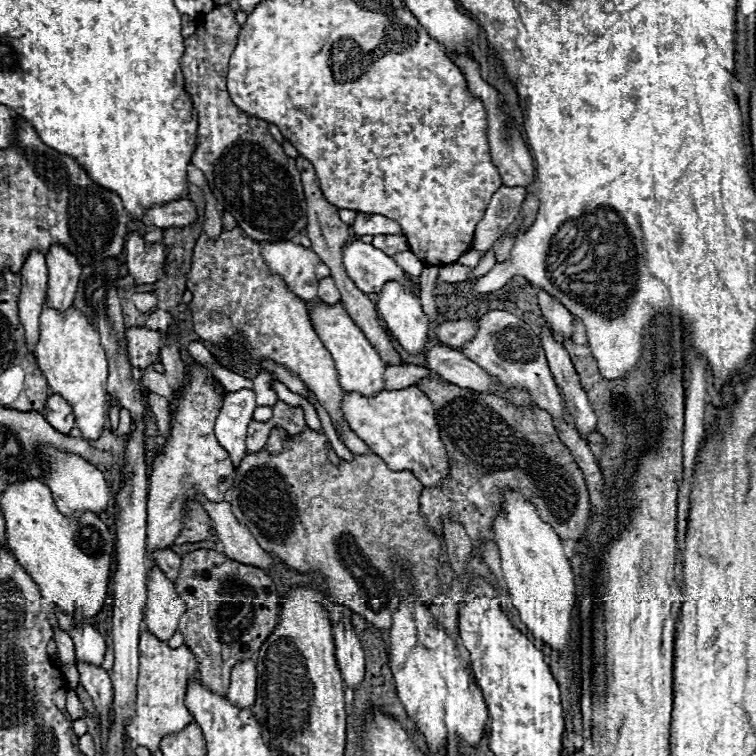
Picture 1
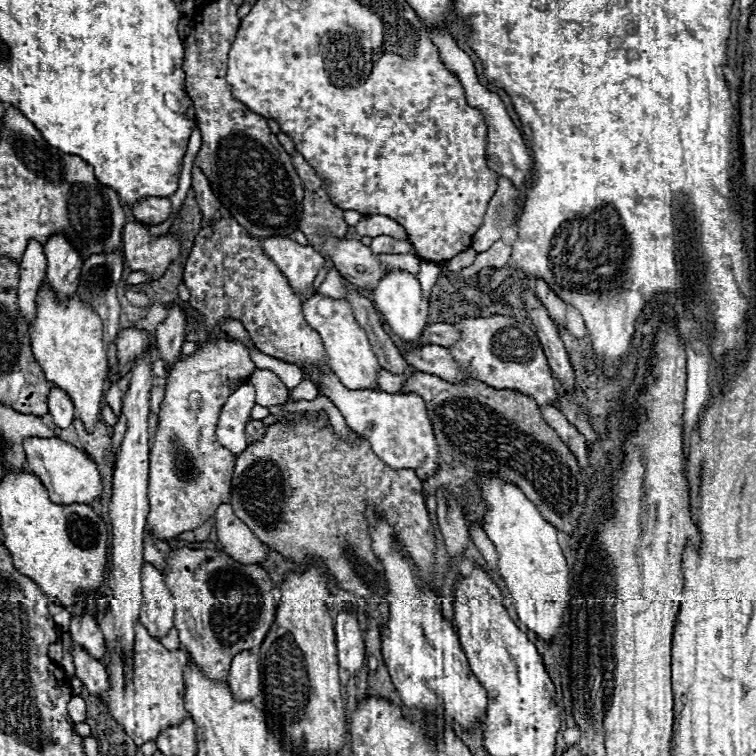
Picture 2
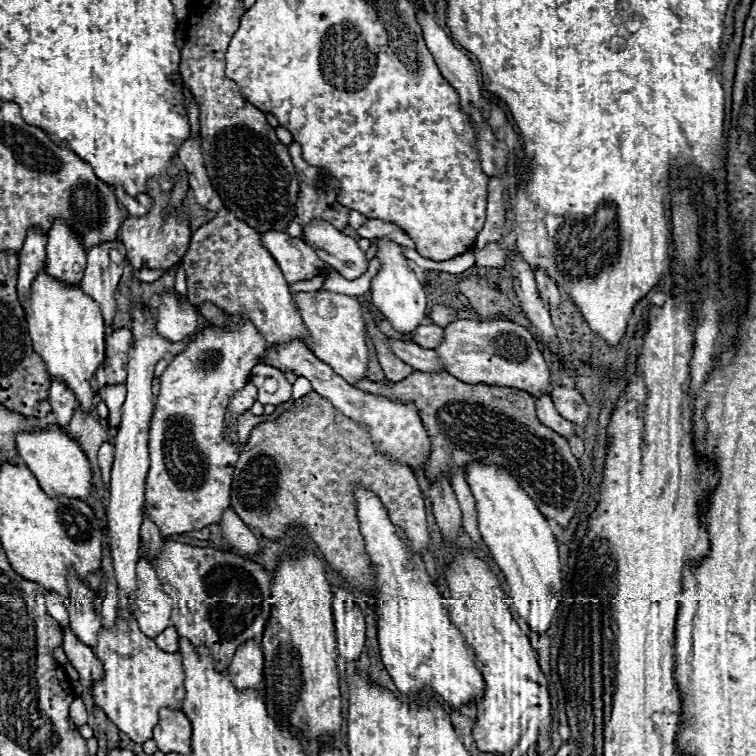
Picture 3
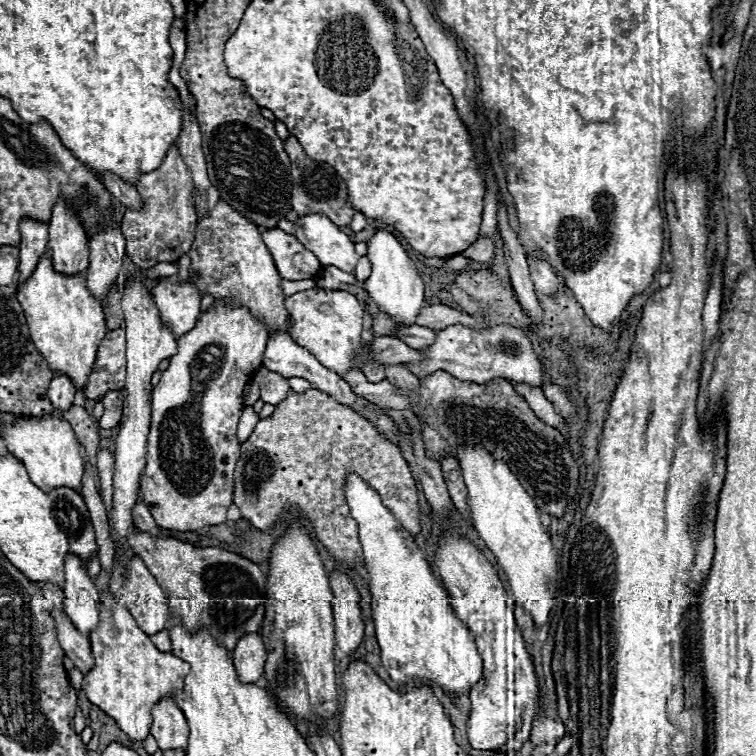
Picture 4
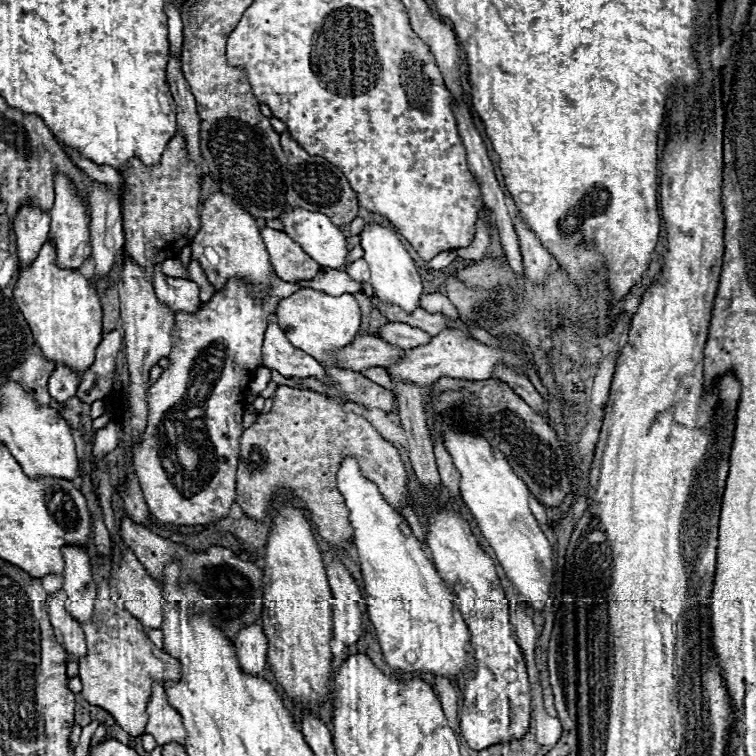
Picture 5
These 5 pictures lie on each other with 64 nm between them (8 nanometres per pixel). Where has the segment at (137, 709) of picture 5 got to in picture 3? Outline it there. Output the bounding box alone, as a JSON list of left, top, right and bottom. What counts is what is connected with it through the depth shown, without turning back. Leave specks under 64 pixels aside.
[92,618,184,744]

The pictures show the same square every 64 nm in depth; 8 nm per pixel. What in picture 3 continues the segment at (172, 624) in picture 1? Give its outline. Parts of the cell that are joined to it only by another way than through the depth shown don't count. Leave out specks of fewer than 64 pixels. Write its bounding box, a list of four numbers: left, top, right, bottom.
[134,558,172,638]

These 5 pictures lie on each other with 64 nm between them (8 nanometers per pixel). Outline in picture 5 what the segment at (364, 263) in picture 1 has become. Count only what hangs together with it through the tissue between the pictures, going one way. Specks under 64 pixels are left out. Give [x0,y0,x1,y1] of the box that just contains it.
[280,210,350,268]

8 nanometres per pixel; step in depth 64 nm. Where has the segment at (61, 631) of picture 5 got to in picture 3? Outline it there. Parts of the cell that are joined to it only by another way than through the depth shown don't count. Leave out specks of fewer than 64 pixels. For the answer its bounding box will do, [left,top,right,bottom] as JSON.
[62,628,102,686]

